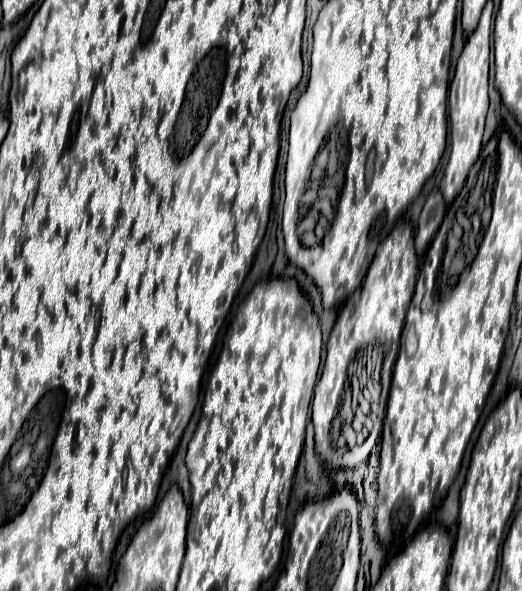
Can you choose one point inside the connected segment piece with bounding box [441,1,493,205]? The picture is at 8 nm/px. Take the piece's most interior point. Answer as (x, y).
(469, 93)

